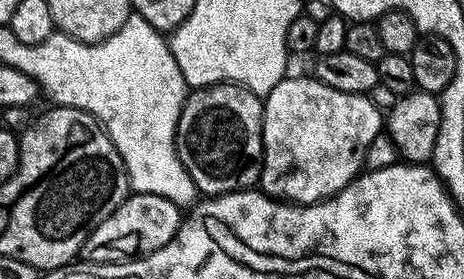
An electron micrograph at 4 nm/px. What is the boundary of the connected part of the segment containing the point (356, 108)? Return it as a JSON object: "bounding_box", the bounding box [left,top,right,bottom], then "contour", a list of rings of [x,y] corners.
{"bounding_box":[259,77,382,203],"contour":[[[285,77],[274,85],[274,89],[263,96],[264,104],[264,166],[260,168],[259,190],[272,199],[287,201],[289,203],[319,203],[321,199],[328,199],[331,195],[338,194],[347,183],[361,174],[364,167],[364,158],[368,152],[370,141],[374,141],[376,135],[382,131],[382,112],[372,104],[368,95],[359,95],[358,93],[342,93],[338,89],[330,89],[321,79],[309,77],[309,79],[291,79]]]}

